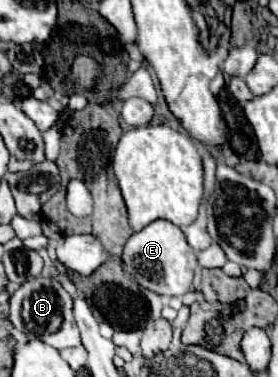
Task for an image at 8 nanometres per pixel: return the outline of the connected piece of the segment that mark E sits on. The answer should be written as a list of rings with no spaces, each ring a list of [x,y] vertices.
[[[157,219],[129,237],[123,249],[123,263],[141,287],[171,297],[181,297],[191,289],[193,271],[197,267],[195,253],[189,247],[183,231],[165,219]]]

